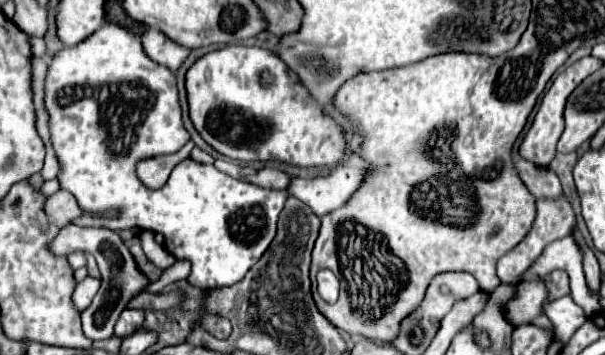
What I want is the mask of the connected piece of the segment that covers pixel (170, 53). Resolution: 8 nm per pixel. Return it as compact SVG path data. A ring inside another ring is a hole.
M148 29L146 33L142 33L140 41L142 41L144 53L154 63L170 67L172 71L176 71L182 65L182 61L186 59L186 55L190 53L184 47L178 47L176 43L170 43L170 39L166 39L166 35L162 35L160 31L154 31L154 29Z

